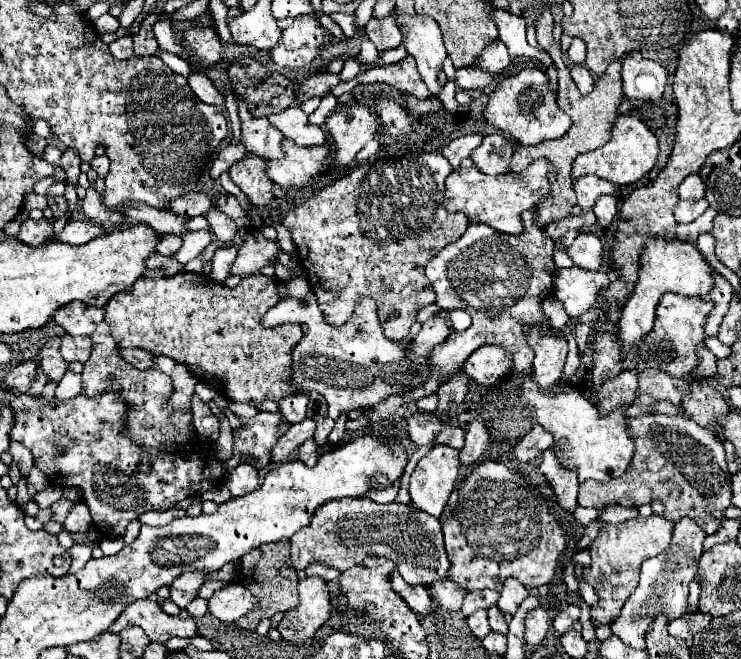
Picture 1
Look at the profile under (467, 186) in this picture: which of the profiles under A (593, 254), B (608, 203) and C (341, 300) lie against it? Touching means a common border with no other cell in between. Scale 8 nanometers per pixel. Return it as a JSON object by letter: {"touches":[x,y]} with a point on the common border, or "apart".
{"A":"apart","B":"apart","C":{"touches":[443,202]}}

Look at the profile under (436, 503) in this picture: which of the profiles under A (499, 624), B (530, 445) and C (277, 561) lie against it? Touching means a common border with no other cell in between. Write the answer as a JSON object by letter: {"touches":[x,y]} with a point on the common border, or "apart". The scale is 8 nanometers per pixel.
{"A":"apart","B":"apart","C":"apart"}

